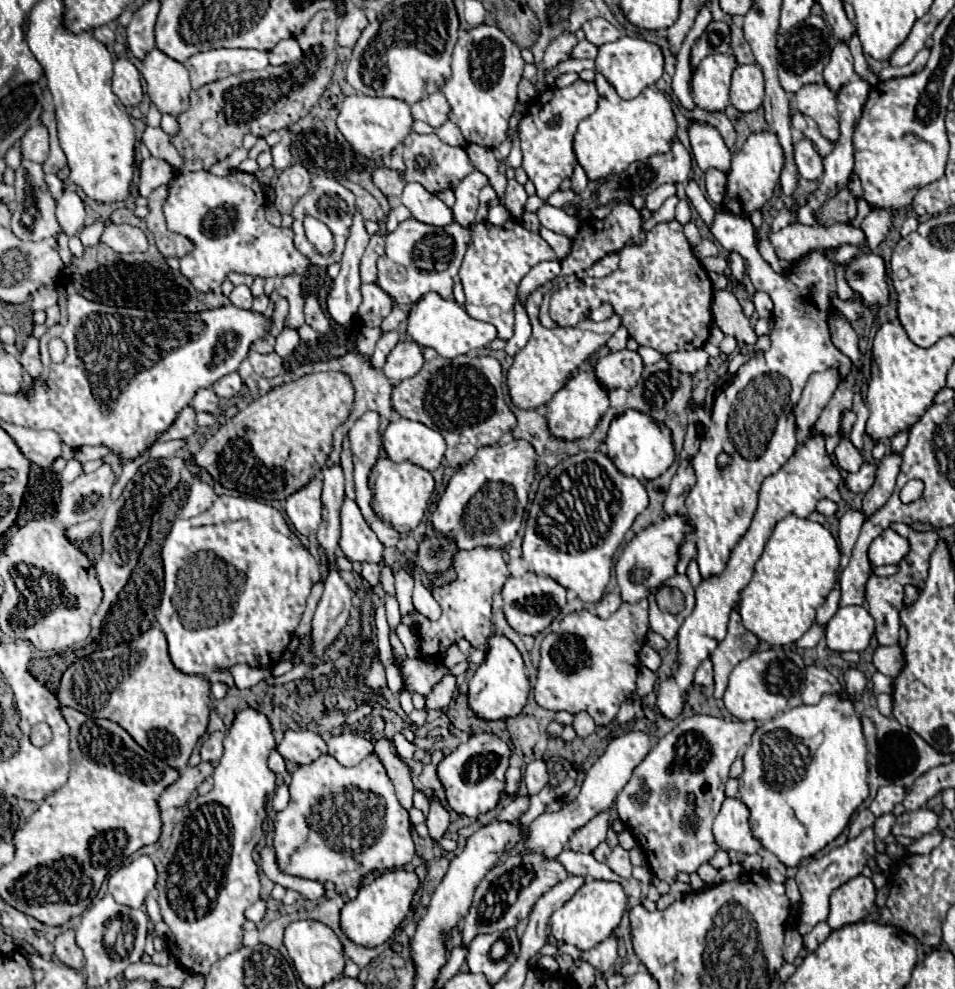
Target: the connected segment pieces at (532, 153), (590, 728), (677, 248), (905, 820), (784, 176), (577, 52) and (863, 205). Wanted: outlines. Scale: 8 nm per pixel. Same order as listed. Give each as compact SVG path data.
M578 80L566 88L546 90L528 104L528 112L518 122L518 138L522 150L522 168L526 170L528 180L534 182L538 198L546 200L552 192L558 190L564 178L572 176L572 170L576 166L572 140L578 124L596 110L596 102L596 86Z
M578 712L574 714L574 728L576 728L576 734L584 738L596 730L596 724L588 712Z
M678 220L656 224L650 232L646 232L646 240L640 246L626 247L619 253L619 256L618 270L612 272L610 276L574 280L568 286L564 286L552 294L550 314L558 322L558 326L574 326L574 324L586 320L588 314L592 310L596 310L600 304L608 302L614 308L614 314L620 316L622 326L640 346L654 348L662 354L702 348L704 342L708 340L710 328L712 328L712 314L710 314L712 282L708 278L708 272L700 264L700 260L694 256L690 244L682 232L682 224Z
M920 808L914 812L904 812L902 816L896 818L896 824L892 828L894 836L908 836L908 838L922 838L924 834L932 832L938 828L938 816L936 812L928 808Z
M782 172L780 174L780 184L782 184L782 192L786 194L786 196L792 196L794 194L794 190L796 190L796 184L798 184L798 178L796 178L796 174L792 174L792 172Z
M580 40L574 46L574 58L596 58L596 54L598 54L598 48L588 40Z
M859 198L857 202L857 215L850 222L852 226L860 228L862 220L864 220L864 218L870 213L870 210L872 210L871 206L865 200Z

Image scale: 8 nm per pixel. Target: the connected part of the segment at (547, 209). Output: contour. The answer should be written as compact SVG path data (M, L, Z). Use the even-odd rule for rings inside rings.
M544 202L544 206L540 206L536 210L536 214L538 214L540 224L544 228L548 228L548 230L552 230L556 234L564 234L568 238L574 238L578 228L580 228L580 224L582 224L580 218L574 220L574 216L568 216L562 208L554 208L554 206L546 204L546 202Z

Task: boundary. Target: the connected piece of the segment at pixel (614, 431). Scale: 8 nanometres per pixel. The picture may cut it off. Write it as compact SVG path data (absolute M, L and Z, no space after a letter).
M626 410L622 416L614 418L606 436L608 456L614 466L624 476L634 476L638 480L652 480L666 472L674 462L674 448L670 440L670 430L664 424L654 422L650 416L638 410Z

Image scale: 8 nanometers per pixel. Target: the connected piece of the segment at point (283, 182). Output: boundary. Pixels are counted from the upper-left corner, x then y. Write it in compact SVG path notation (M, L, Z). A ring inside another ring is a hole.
M296 164L296 166L290 166L286 170L280 172L278 180L276 180L276 208L280 214L290 214L294 204L308 192L310 188L310 174L304 166Z

